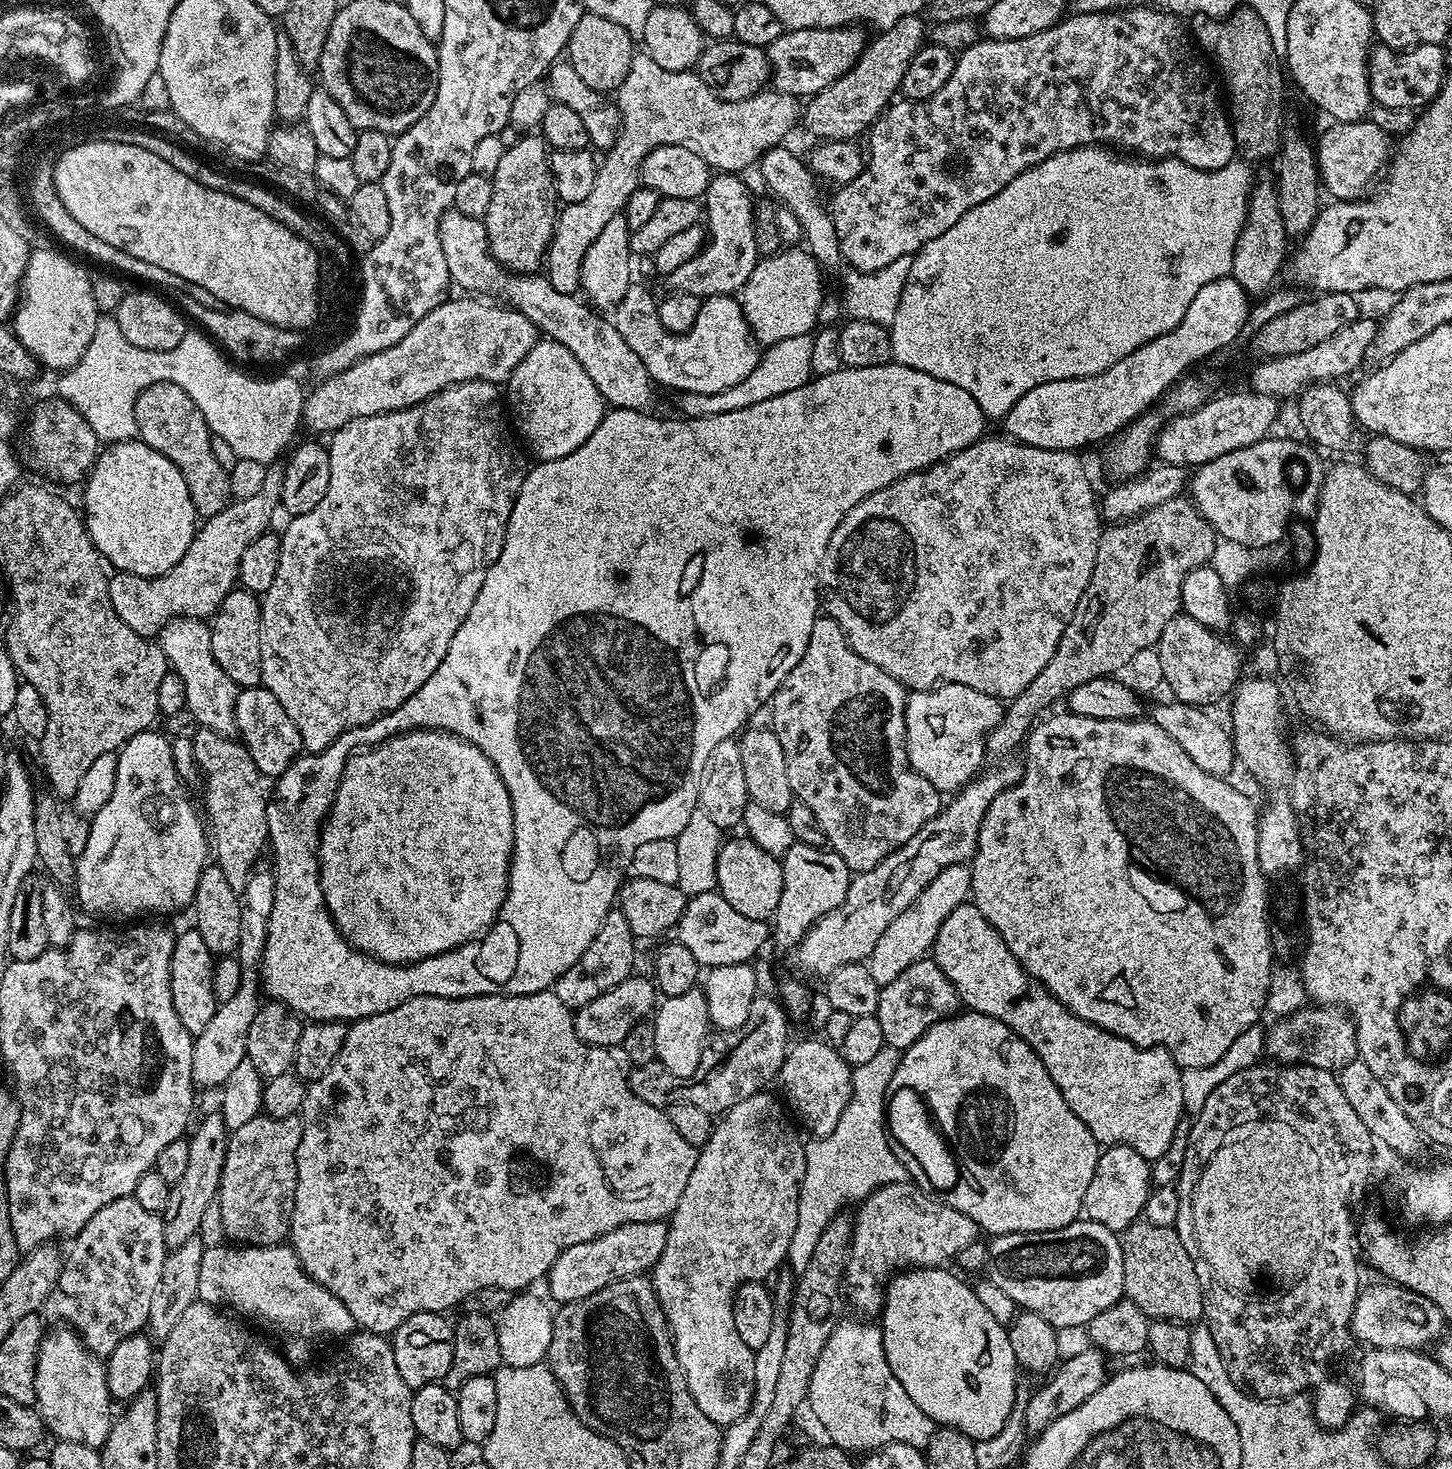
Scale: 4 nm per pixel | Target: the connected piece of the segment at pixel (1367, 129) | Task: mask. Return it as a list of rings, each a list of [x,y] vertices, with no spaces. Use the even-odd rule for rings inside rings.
[[[1367,118],[1355,122],[1333,121],[1329,125],[1314,146],[1321,185],[1333,199],[1359,199],[1367,191],[1367,184],[1387,165],[1392,152],[1389,133]]]

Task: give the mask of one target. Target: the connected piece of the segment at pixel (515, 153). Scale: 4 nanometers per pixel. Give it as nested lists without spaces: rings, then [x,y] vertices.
[[[524,134],[519,137],[516,144],[509,148],[503,149],[499,153],[500,161],[496,164],[496,173],[491,173],[490,179],[492,181],[492,193],[490,194],[490,206],[483,216],[484,229],[486,230],[486,238],[488,239],[488,249],[492,251],[492,257],[495,258],[499,264],[507,266],[511,271],[517,274],[536,274],[541,271],[542,265],[545,263],[548,254],[548,244],[552,241],[552,231],[556,229],[556,218],[558,215],[558,201],[556,199],[556,191],[554,190],[554,182],[552,181],[552,171],[548,165],[548,158],[550,149],[544,143],[544,137],[539,134]]]

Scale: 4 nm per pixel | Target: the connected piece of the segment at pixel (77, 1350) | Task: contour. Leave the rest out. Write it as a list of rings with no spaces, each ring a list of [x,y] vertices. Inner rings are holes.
[[[49,1331],[40,1344],[40,1353],[36,1359],[36,1403],[35,1407],[44,1419],[44,1427],[49,1433],[56,1435],[57,1441],[69,1440],[82,1442],[82,1446],[90,1446],[97,1450],[103,1448],[106,1438],[112,1429],[114,1401],[106,1386],[106,1374],[101,1357],[92,1355],[71,1331]]]

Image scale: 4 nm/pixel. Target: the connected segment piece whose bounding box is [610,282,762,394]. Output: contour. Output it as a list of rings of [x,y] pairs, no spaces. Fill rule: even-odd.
[[[633,282],[622,294],[622,302],[618,302],[610,319],[616,325],[622,339],[634,350],[642,360],[642,365],[649,372],[649,378],[664,388],[676,388],[677,393],[697,392],[698,394],[716,394],[737,386],[738,382],[751,374],[762,357],[761,349],[749,329],[747,318],[741,308],[741,301],[735,295],[710,296],[700,305],[698,322],[689,332],[668,332],[662,322],[658,322],[657,297],[652,297],[648,288],[643,288],[640,282]]]

